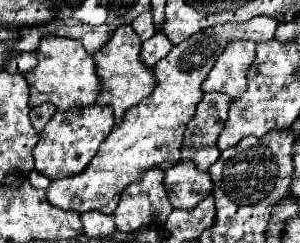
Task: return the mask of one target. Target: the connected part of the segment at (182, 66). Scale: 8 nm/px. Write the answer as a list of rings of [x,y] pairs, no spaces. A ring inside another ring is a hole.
[[[253,17],[241,23],[225,23],[223,27],[207,27],[185,39],[183,43],[175,45],[167,57],[157,61],[153,73],[157,77],[157,87],[153,95],[141,101],[137,107],[131,107],[121,125],[115,125],[107,139],[101,143],[93,161],[81,171],[79,175],[53,181],[47,187],[47,199],[55,207],[65,207],[77,213],[85,213],[89,209],[101,213],[113,213],[121,191],[141,179],[145,171],[151,169],[169,169],[179,161],[179,149],[183,141],[183,131],[189,119],[195,115],[195,107],[201,101],[201,83],[205,81],[207,73],[211,71],[217,55],[227,47],[231,41],[253,41],[265,43],[275,35],[275,19],[267,17]]]

